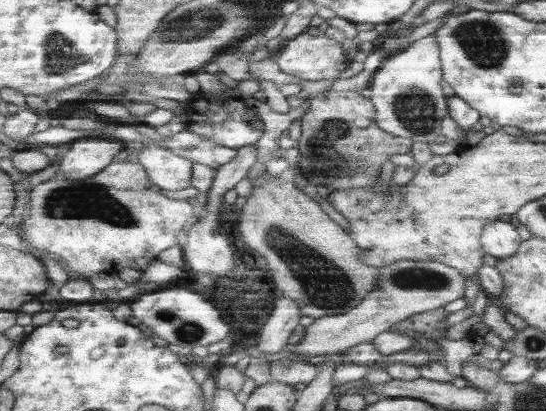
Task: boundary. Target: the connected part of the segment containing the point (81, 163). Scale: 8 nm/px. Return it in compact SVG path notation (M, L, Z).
M82 139L68 149L68 155L62 158L59 169L68 180L82 181L111 166L116 155L125 148L118 141Z

